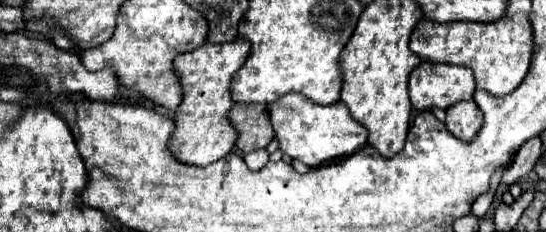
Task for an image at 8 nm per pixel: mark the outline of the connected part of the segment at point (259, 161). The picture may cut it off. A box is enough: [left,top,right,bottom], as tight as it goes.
[245,149,269,171]

